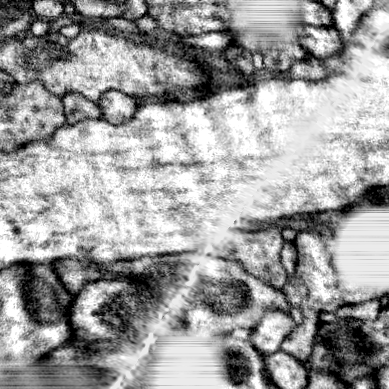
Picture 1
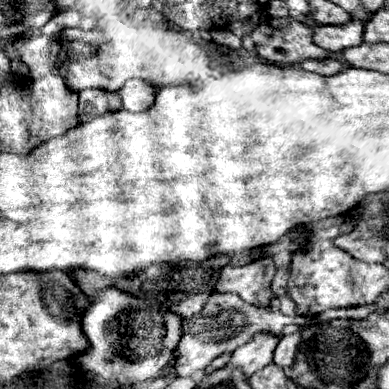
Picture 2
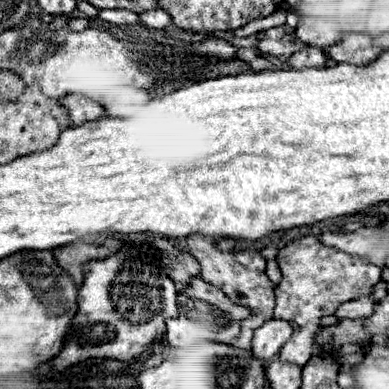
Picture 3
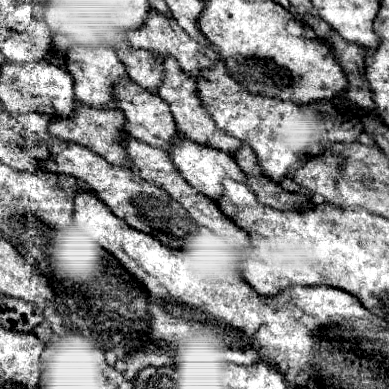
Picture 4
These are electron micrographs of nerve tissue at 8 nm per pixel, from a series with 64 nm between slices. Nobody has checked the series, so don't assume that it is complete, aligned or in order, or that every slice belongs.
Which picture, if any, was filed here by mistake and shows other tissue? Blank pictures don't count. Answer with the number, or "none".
4

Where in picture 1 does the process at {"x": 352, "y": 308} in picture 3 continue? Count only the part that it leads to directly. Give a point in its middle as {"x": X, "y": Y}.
{"x": 370, "y": 311}

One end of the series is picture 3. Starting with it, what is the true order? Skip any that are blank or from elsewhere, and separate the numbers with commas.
3, 1, 2

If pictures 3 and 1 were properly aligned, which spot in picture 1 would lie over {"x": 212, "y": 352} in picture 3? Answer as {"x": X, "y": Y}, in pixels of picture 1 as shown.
{"x": 223, "y": 338}

